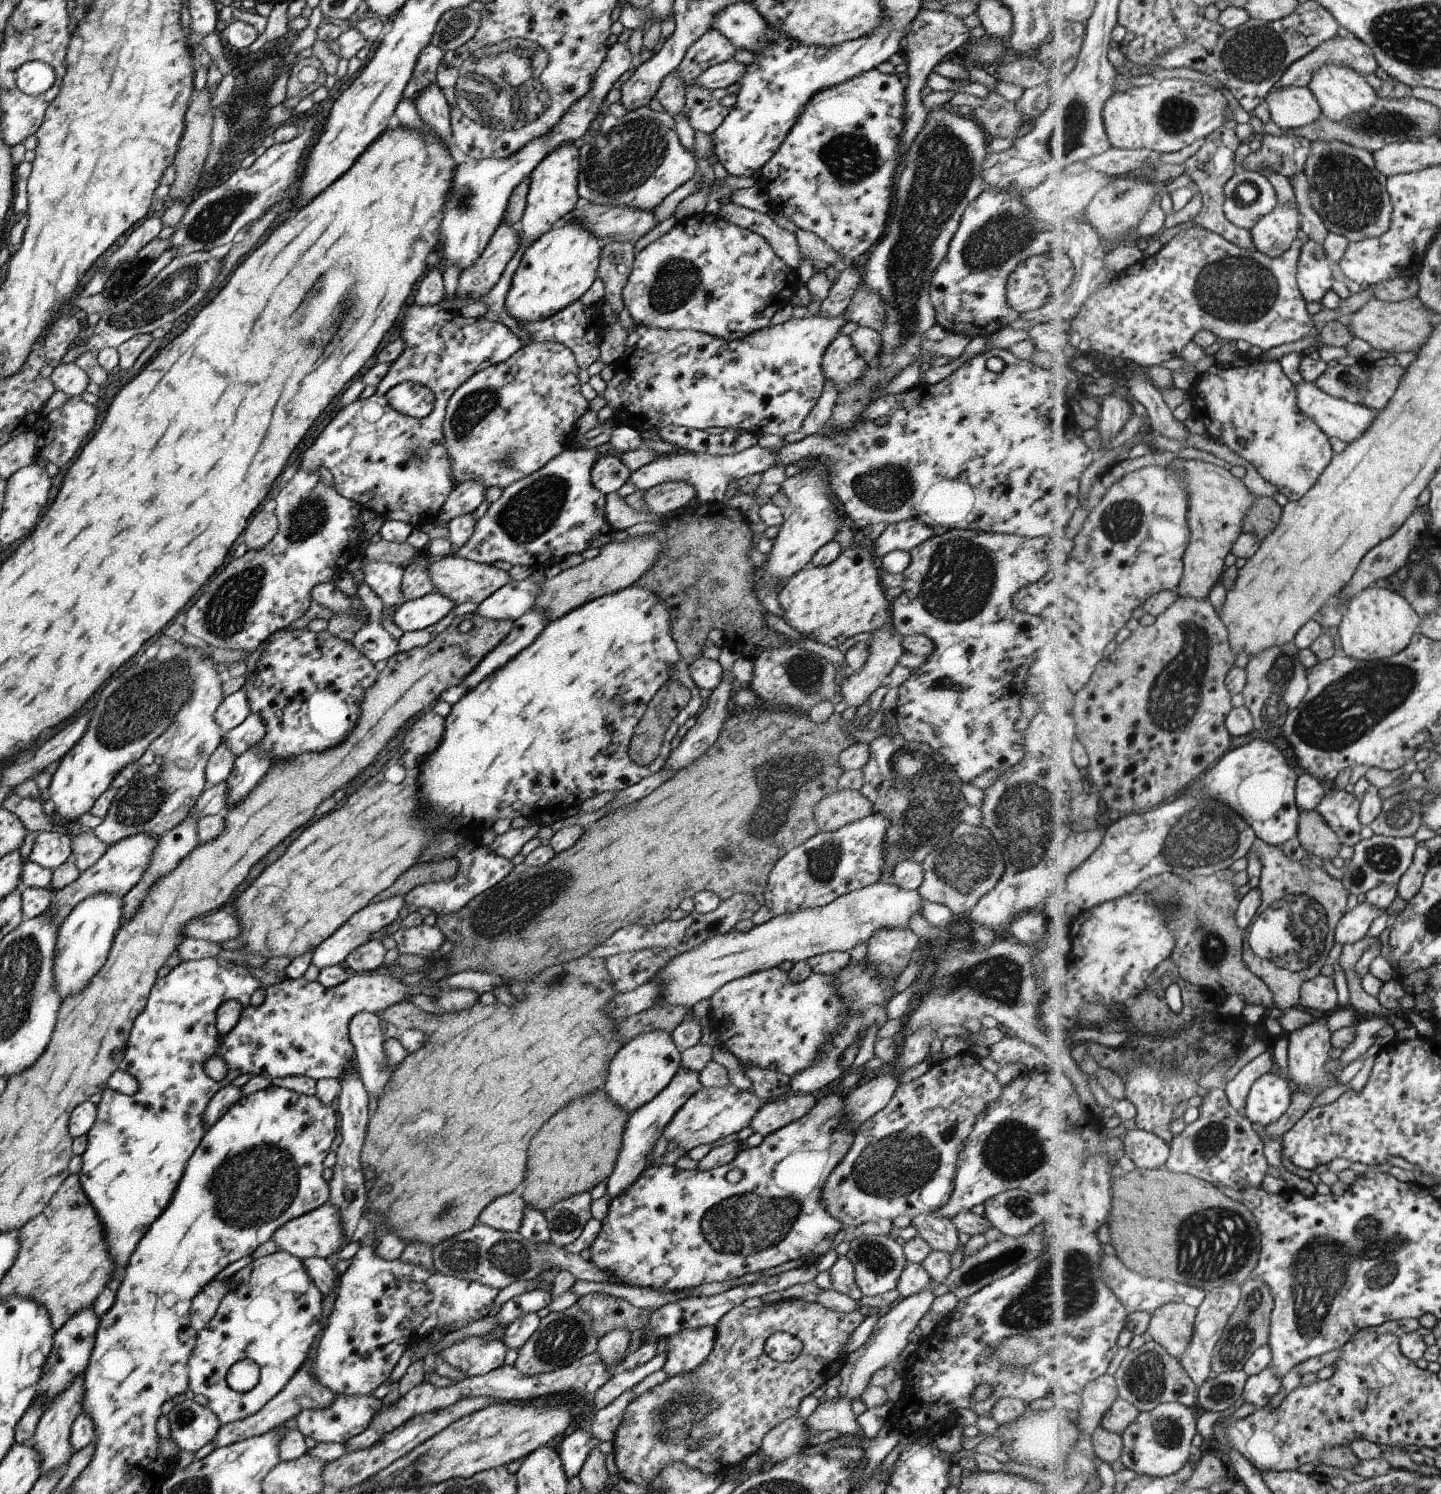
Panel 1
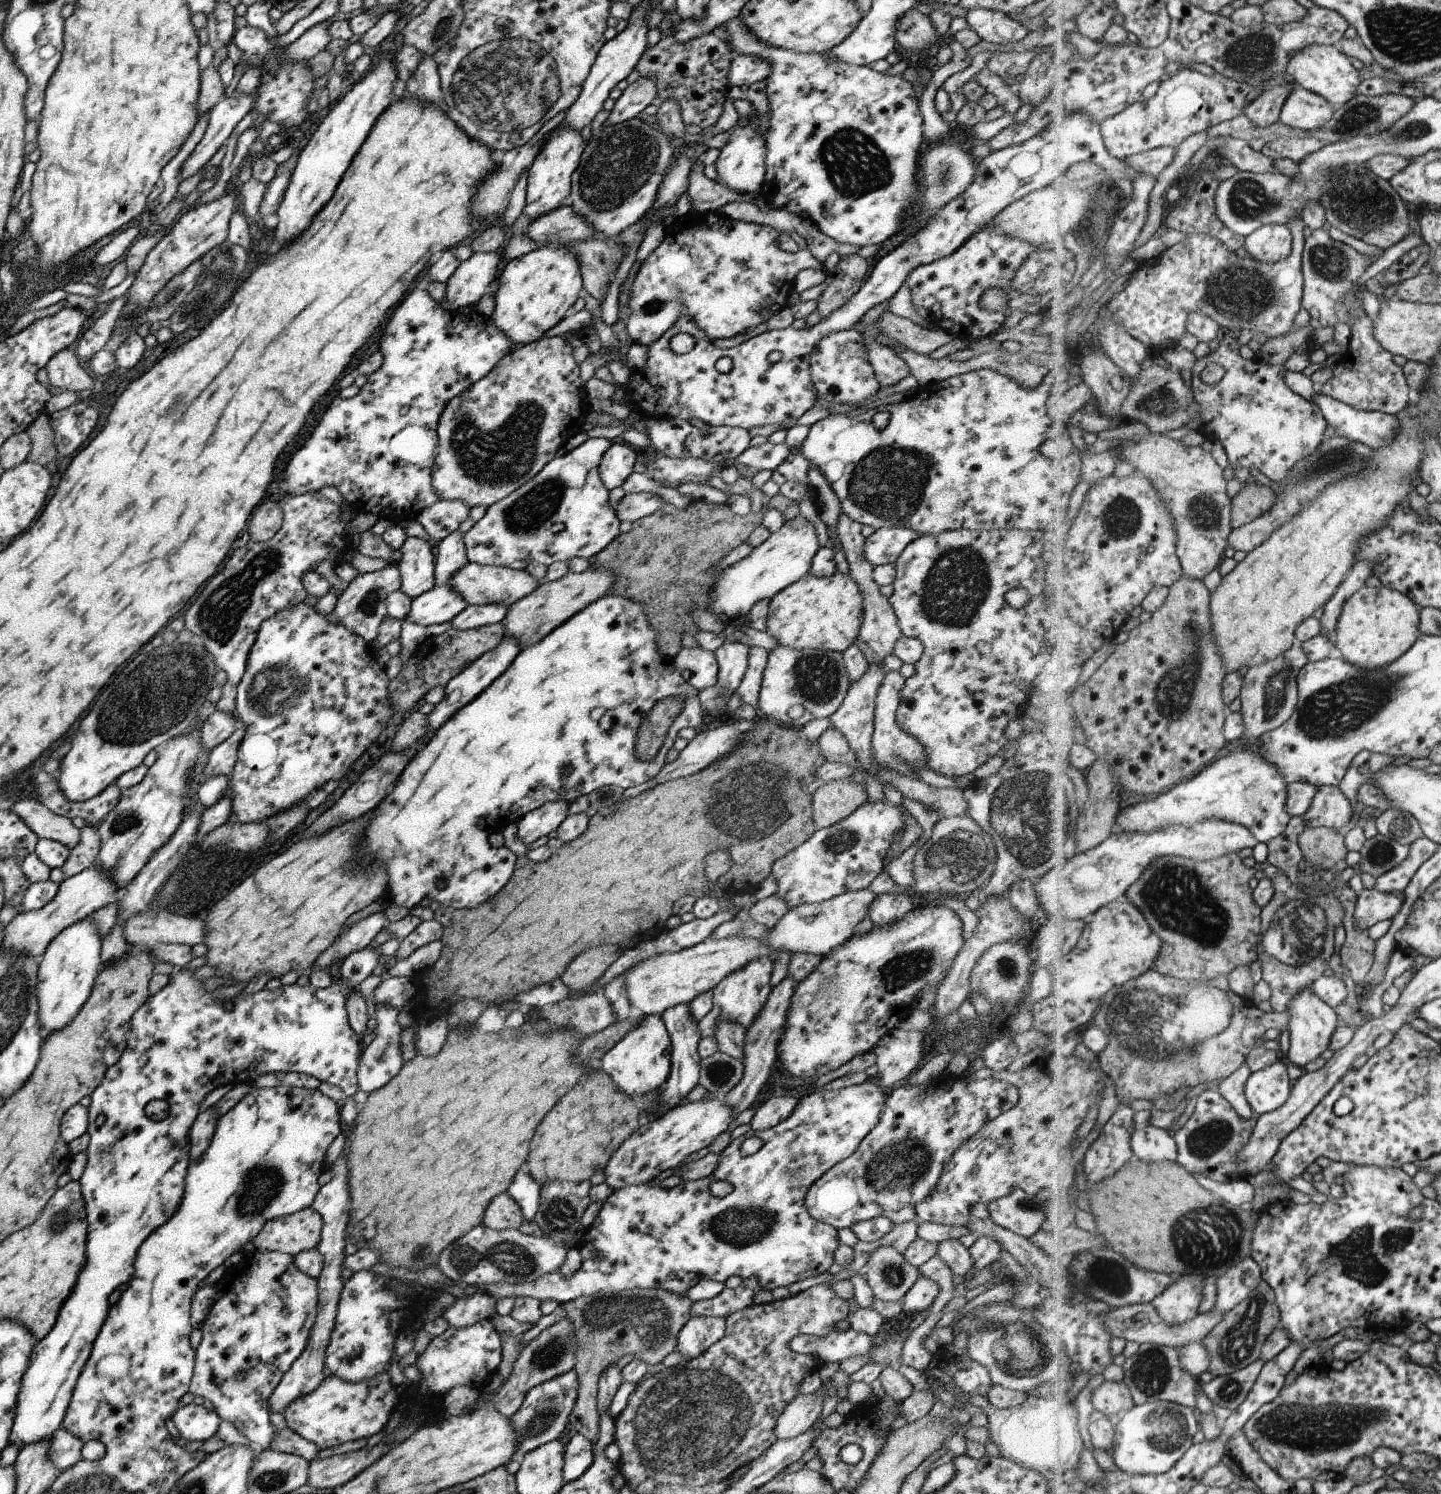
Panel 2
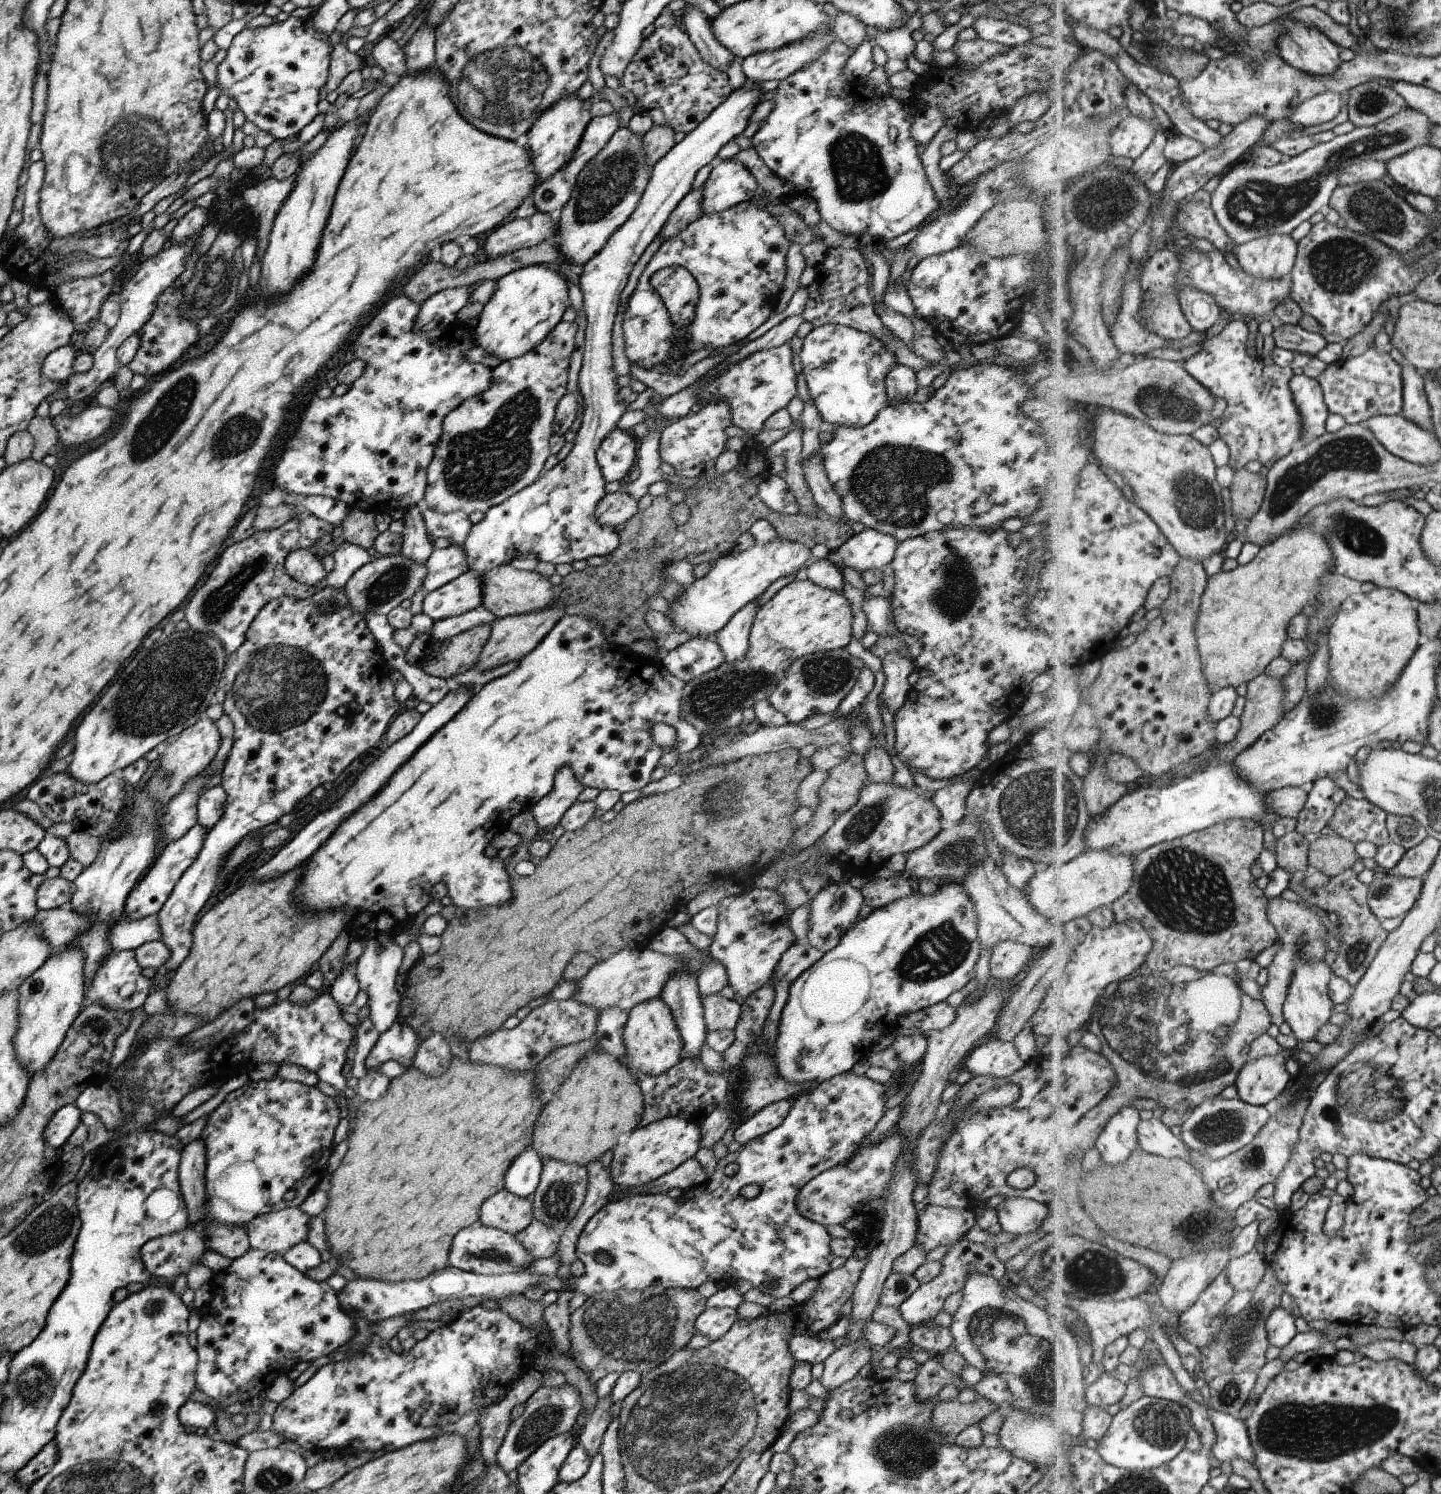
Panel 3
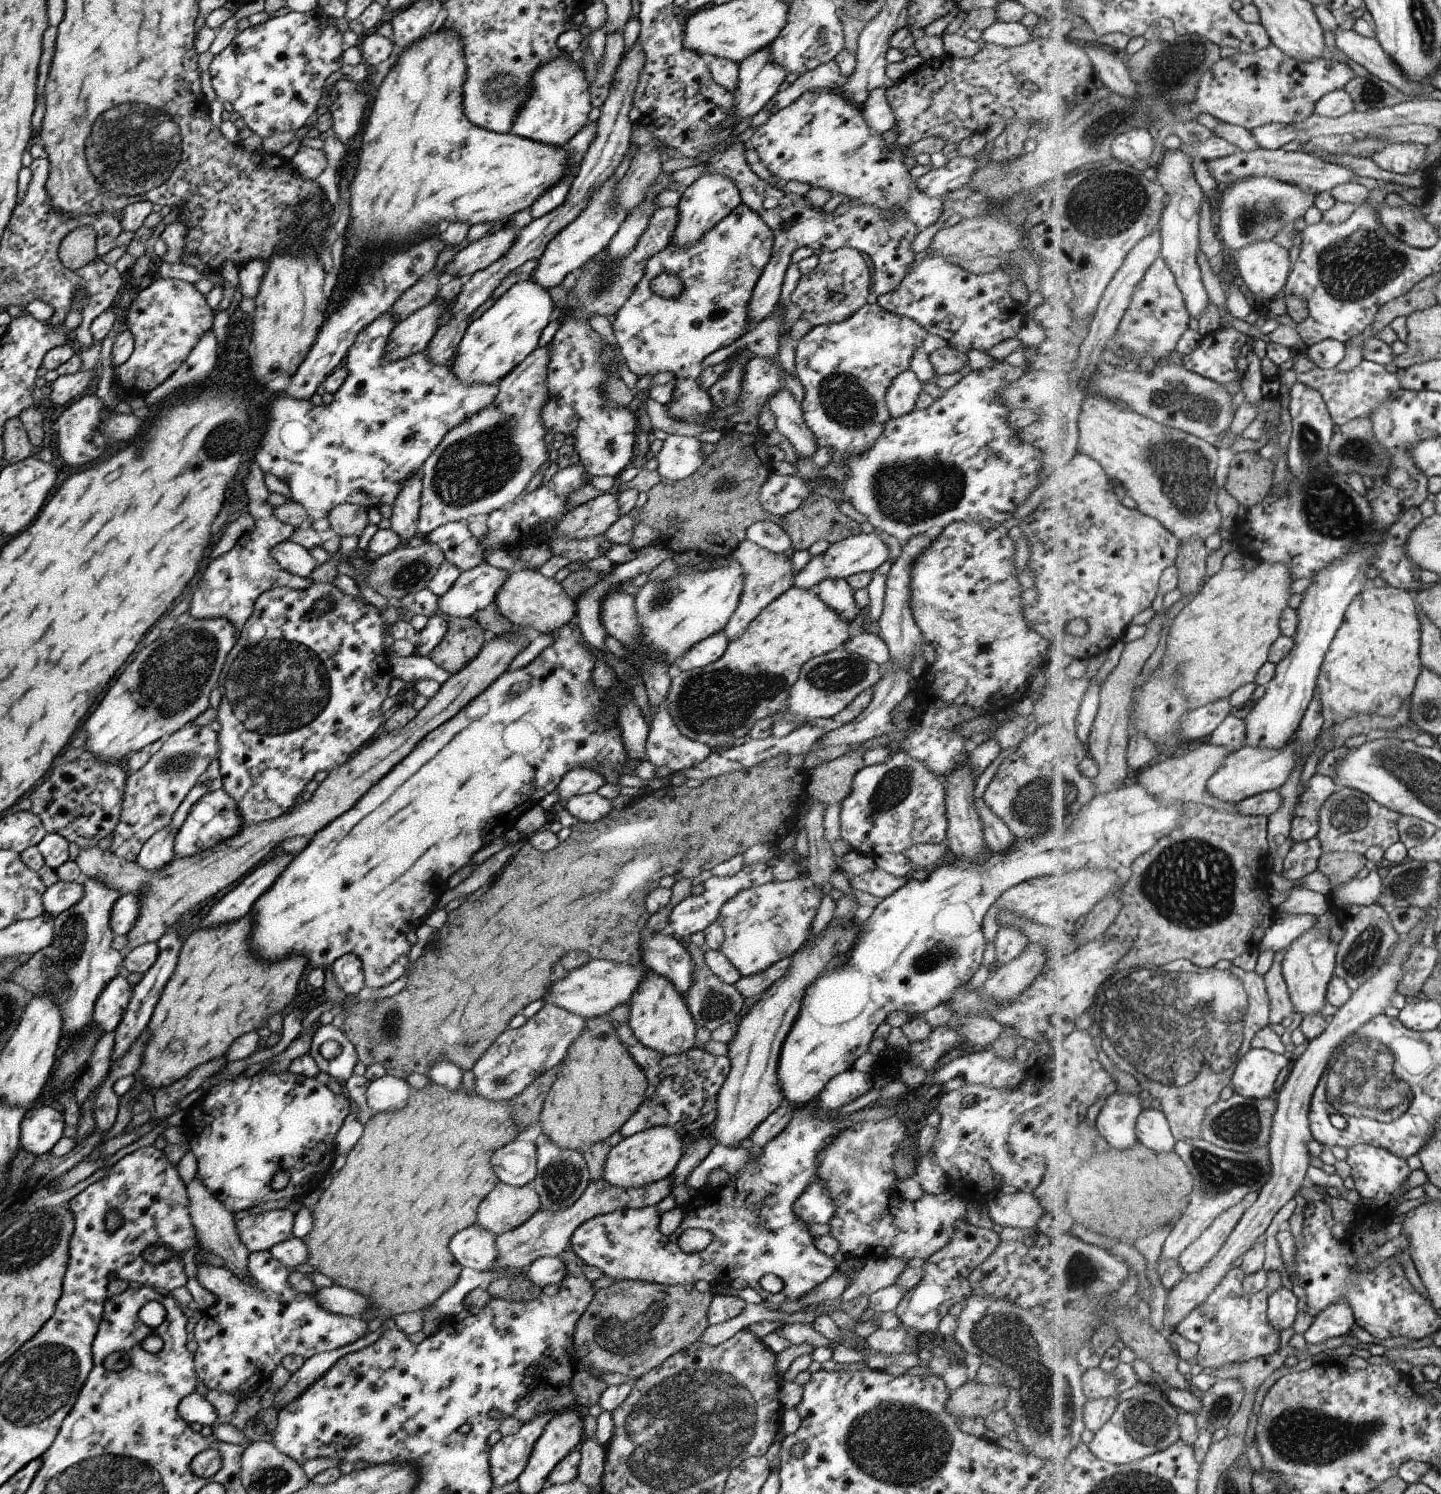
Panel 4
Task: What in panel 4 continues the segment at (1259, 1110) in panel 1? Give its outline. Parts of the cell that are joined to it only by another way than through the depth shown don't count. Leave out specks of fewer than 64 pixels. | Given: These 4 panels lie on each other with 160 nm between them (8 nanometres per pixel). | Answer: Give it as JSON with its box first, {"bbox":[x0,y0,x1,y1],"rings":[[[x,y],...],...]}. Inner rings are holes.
{"bbox":[1232,1049,1293,1100],"rings":[[[1252,1049],[1247,1052],[1241,1062],[1237,1066],[1237,1074],[1233,1076],[1232,1088],[1234,1092],[1241,1094],[1249,1099],[1265,1100],[1269,1096],[1273,1096],[1273,1092],[1277,1090],[1277,1080],[1281,1070],[1286,1067],[1292,1067],[1293,1059],[1290,1055],[1275,1054],[1267,1049]]]}

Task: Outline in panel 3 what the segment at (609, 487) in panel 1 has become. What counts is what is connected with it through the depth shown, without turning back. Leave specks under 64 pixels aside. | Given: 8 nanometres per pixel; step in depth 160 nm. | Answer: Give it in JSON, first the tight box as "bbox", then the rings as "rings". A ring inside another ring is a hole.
{"bbox":[595,427,637,483],"rings":[[[613,427],[603,437],[595,452],[595,459],[603,481],[607,483],[622,482],[636,458],[637,441],[630,431]]]}

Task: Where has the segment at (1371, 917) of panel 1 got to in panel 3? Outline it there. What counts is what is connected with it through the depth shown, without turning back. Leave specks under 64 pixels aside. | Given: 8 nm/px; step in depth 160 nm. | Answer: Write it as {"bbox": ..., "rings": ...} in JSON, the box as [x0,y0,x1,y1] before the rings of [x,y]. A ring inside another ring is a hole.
{"bbox":[1368,877,1424,922],"rings":[[[1392,877],[1375,879],[1369,886],[1368,902],[1373,913],[1381,922],[1389,918],[1403,917],[1421,899],[1424,888],[1423,877]]]}

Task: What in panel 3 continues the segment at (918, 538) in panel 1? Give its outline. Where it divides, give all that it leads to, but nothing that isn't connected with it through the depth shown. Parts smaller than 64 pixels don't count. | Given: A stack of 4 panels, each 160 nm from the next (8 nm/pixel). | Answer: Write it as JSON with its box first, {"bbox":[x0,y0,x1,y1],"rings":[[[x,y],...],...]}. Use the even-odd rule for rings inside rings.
{"bbox":[826,528,896,574],"rings":[[[865,528],[859,534],[851,535],[841,546],[834,546],[826,558],[839,570],[852,568],[859,574],[863,571],[883,570],[894,558],[896,541],[890,535]]]}

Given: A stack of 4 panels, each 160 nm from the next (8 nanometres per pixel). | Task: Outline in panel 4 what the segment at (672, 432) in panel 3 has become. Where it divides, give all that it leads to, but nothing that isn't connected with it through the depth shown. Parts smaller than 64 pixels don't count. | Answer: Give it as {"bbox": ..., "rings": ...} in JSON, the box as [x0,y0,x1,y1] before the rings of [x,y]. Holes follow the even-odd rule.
{"bbox":[652,352,751,481],"rings":[[[746,352],[733,355],[725,374],[708,389],[709,400],[715,408],[724,408],[736,403],[737,396],[741,392],[739,380],[743,376],[745,362],[750,358],[751,355]],[[667,436],[661,450],[652,455],[657,461],[655,471],[660,479],[677,481],[689,478],[706,459],[706,455],[700,452],[703,443],[697,436]]]}

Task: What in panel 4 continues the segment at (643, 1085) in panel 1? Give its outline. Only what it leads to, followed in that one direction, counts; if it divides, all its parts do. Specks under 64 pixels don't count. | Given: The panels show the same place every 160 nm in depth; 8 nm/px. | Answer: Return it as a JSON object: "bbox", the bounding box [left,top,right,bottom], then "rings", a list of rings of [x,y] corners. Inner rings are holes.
{"bbox":[627,971,696,1056],"rings":[[[649,971],[643,982],[637,984],[637,990],[633,992],[627,1009],[629,1030],[641,1046],[663,1056],[677,1056],[693,1047],[696,1024],[687,1010],[683,996],[673,988],[667,978]]]}

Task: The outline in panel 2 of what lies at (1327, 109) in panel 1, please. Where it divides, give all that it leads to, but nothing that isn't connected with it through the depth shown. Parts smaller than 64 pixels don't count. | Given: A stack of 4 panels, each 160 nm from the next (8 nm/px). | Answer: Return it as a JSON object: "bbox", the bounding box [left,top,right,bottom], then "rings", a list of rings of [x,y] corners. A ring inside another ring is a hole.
{"bbox":[1287,44,1361,108],"rings":[[[1317,44],[1308,48],[1305,52],[1298,54],[1291,62],[1289,62],[1287,75],[1300,87],[1307,88],[1312,92],[1317,92],[1317,94],[1327,98],[1336,108],[1338,106],[1343,106],[1347,102],[1351,102],[1353,98],[1357,96],[1356,90],[1357,86],[1361,84],[1361,72],[1353,66],[1351,58],[1344,51],[1335,48],[1332,45],[1321,45]]]}

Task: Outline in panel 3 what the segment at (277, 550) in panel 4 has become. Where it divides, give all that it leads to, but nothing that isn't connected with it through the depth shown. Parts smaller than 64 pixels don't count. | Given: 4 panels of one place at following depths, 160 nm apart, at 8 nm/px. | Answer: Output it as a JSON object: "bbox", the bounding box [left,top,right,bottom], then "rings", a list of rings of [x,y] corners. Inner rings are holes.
{"bbox":[283,548,325,588],"rings":[[[312,548],[291,550],[283,562],[285,573],[292,580],[311,588],[325,578],[322,564],[317,560]]]}

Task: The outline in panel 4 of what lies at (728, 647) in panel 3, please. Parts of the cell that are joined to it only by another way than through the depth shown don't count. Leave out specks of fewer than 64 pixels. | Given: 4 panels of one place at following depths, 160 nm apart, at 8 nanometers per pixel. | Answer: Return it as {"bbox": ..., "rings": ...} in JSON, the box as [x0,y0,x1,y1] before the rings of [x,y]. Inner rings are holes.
{"bbox":[723,539,791,642],"rings":[[[744,539],[737,548],[731,553],[731,557],[735,558],[741,568],[743,568],[743,590],[739,596],[737,607],[731,614],[729,620],[723,628],[727,642],[737,640],[745,628],[749,626],[749,622],[768,606],[777,596],[780,596],[791,587],[791,560],[788,556],[783,556],[783,553],[773,553],[765,548],[759,548],[757,544]]]}

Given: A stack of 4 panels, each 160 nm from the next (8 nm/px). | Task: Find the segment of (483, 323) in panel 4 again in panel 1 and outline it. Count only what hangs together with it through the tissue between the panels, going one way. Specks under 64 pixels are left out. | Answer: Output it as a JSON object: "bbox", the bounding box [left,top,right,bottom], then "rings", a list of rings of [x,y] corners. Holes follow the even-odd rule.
{"bbox":[503,216,602,324],"rings":[[[565,216],[521,254],[519,266],[513,272],[509,290],[505,294],[503,310],[517,324],[538,322],[578,300],[597,276],[602,244],[593,234],[589,234],[581,220]]]}

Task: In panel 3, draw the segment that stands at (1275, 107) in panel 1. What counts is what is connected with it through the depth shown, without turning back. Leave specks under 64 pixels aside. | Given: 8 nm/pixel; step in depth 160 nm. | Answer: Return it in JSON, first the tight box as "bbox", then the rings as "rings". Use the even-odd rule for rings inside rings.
{"bbox":[1289,91,1345,127],"rings":[[[1326,91],[1303,102],[1289,119],[1302,127],[1317,126],[1337,118],[1343,104],[1345,102],[1340,93]]]}

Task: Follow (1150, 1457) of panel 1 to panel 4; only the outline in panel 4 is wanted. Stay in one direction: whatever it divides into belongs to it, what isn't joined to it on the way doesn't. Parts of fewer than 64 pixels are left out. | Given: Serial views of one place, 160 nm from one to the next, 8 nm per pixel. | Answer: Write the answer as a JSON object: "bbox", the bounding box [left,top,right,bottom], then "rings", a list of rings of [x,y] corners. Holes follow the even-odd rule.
{"bbox":[1088,1389,1181,1465],"rings":[[[1159,1389],[1156,1392],[1134,1397],[1118,1404],[1112,1420],[1101,1430],[1088,1437],[1090,1450],[1100,1460],[1115,1465],[1141,1462],[1153,1454],[1169,1450],[1181,1440],[1180,1410]]]}

